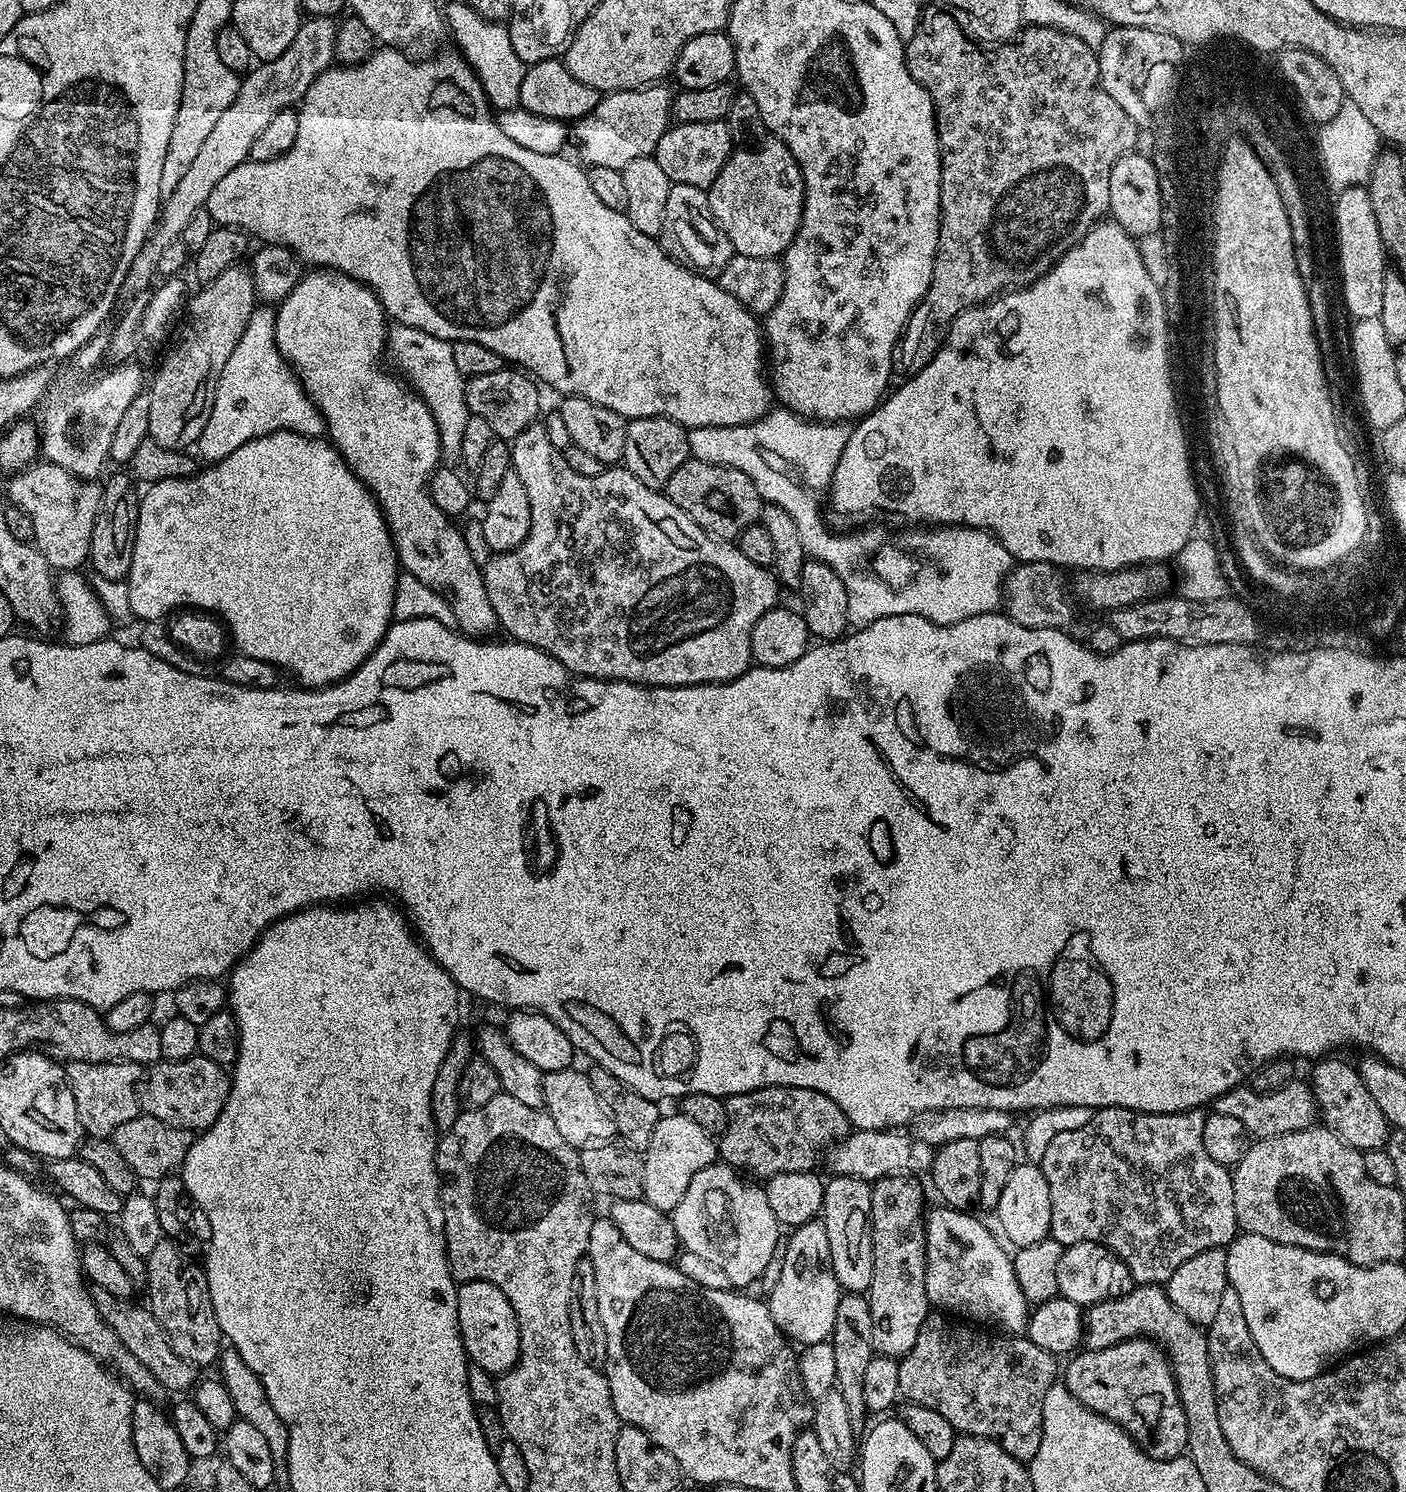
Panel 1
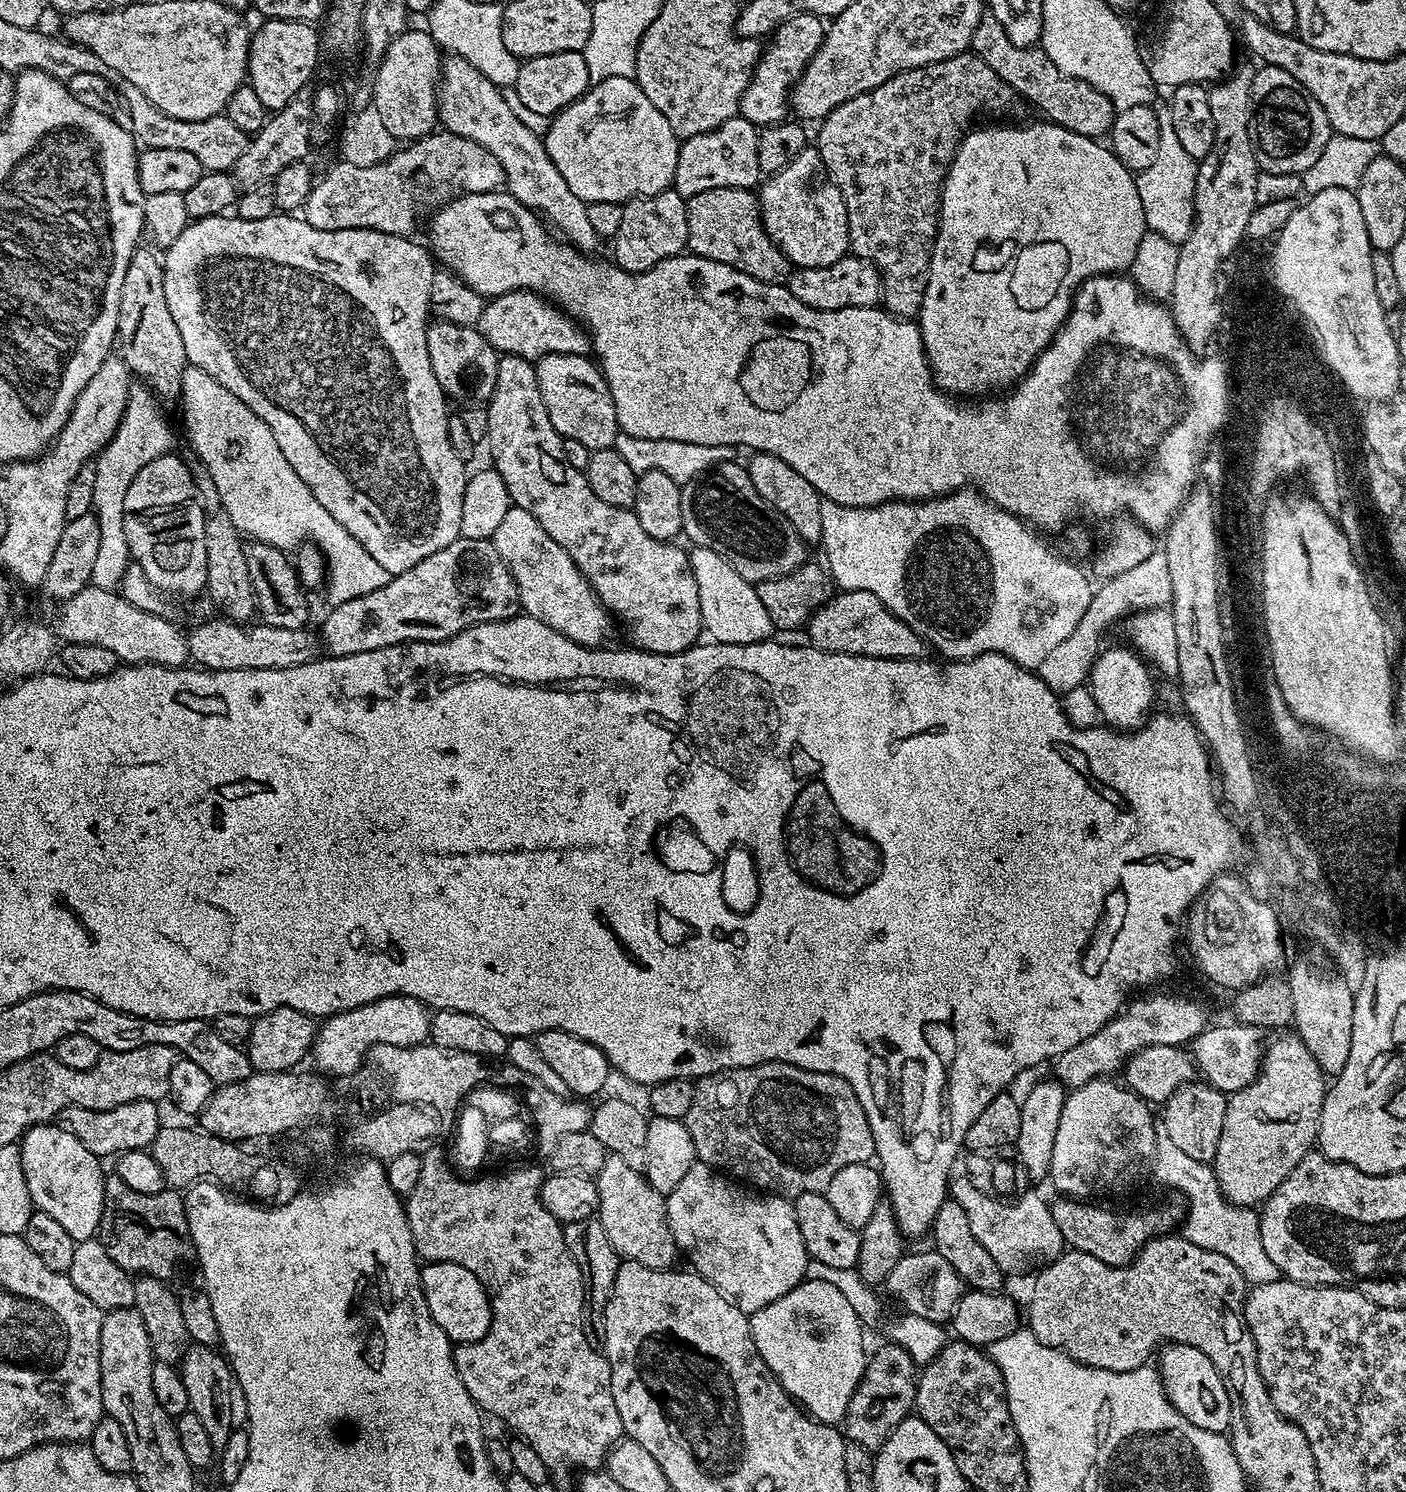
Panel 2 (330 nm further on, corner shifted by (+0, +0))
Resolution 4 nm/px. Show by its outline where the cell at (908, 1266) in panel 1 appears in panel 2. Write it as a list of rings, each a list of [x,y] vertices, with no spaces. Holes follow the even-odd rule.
[[[884,1342],[876,1353],[873,1351],[867,1357],[865,1372],[844,1414],[842,1428],[847,1439],[869,1450],[881,1448],[894,1428],[913,1411],[917,1379],[918,1366],[902,1346]]]

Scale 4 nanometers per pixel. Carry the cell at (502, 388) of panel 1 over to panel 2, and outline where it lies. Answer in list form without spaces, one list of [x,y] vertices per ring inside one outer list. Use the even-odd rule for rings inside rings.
[[[437,319],[428,325],[426,350],[430,354],[434,378],[438,378],[438,386],[442,386],[445,397],[453,401],[468,400],[464,402],[472,406],[487,405],[498,382],[500,356],[496,348],[482,338],[479,327]]]

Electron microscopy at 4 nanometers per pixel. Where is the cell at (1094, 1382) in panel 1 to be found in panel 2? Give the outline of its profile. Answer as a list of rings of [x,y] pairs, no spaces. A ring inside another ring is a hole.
[[[1169,1343],[1164,1347],[1168,1348],[1160,1352],[1158,1376],[1164,1382],[1163,1392],[1174,1410],[1178,1410],[1178,1414],[1182,1414],[1194,1428],[1227,1433],[1232,1426],[1232,1400],[1214,1362],[1194,1346]]]

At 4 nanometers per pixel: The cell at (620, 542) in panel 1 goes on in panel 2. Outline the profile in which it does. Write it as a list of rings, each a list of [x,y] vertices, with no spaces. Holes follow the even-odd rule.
[[[501,355],[498,362],[496,389],[486,407],[488,409],[486,445],[488,444],[489,450],[492,451],[490,464],[491,467],[496,469],[496,473],[502,478],[502,482],[506,482],[506,490],[510,494],[513,505],[522,510],[530,510],[530,514],[534,514],[534,518],[538,518],[542,530],[546,530],[546,534],[550,534],[550,538],[554,538],[554,542],[558,542],[558,546],[562,546],[566,550],[566,554],[570,554],[570,558],[574,558],[574,566],[578,566],[578,570],[588,580],[588,585],[596,592],[596,596],[604,603],[604,607],[608,609],[615,619],[617,616],[624,623],[624,628],[628,631],[629,638],[636,643],[633,645],[641,652],[653,652],[663,656],[666,654],[678,654],[679,652],[686,651],[687,648],[693,647],[702,636],[702,610],[698,606],[698,582],[694,582],[689,553],[687,551],[683,552],[678,546],[679,543],[650,538],[650,534],[646,534],[646,530],[642,530],[636,513],[631,508],[619,508],[618,506],[610,506],[610,502],[602,502],[602,498],[598,498],[598,494],[594,494],[594,490],[590,490],[588,479],[585,478],[583,471],[570,466],[570,462],[566,462],[563,439],[554,430],[554,426],[546,414],[546,406],[542,402],[542,394],[538,390],[535,363],[521,356]]]

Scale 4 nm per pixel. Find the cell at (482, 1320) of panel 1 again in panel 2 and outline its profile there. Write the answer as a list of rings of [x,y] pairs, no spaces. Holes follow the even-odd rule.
[[[428,1262],[421,1267],[420,1281],[434,1322],[442,1326],[453,1345],[478,1342],[488,1333],[492,1321],[488,1292],[466,1266],[458,1266],[458,1262]]]

